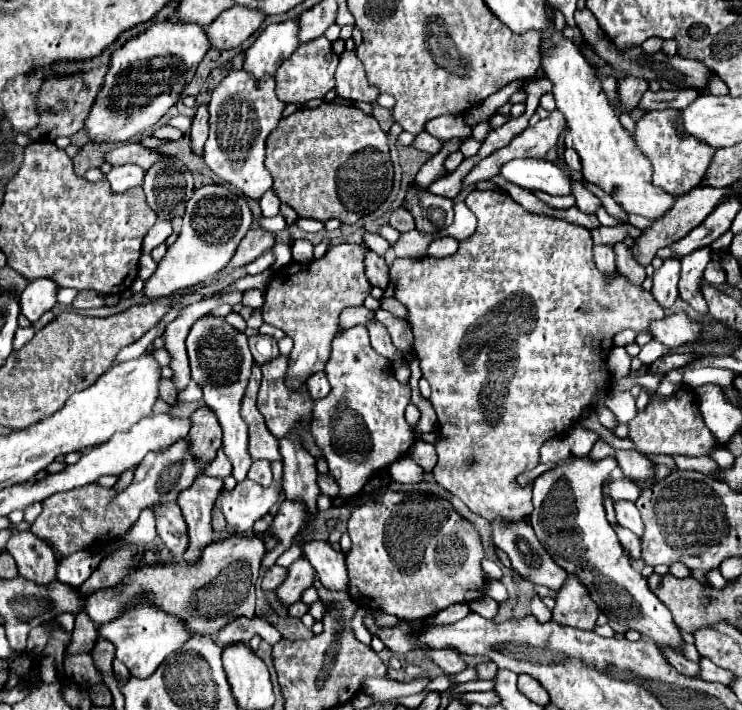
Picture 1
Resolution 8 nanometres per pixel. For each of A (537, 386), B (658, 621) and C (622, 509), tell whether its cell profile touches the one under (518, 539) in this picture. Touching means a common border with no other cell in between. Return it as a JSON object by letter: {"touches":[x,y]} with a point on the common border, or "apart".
{"A":{"touches":[508,522]},"B":{"touches":[546,549]},"C":"apart"}

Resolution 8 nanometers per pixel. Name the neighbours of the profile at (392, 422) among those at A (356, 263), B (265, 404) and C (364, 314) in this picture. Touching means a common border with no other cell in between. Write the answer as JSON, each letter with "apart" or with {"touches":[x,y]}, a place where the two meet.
{"A":{"touches":[330,348]},"B":{"touches":[311,432]},"C":{"touches":[351,327]}}

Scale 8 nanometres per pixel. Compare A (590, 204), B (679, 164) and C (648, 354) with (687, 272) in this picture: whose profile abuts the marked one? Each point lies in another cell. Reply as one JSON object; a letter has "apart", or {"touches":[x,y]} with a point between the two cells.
{"A":"apart","B":"apart","C":"apart"}

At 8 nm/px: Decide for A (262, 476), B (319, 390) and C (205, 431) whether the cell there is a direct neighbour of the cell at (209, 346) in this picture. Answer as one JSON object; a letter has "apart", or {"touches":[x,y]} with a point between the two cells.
{"A":{"touches":[248,469]},"B":"apart","C":{"touches":[219,424]}}

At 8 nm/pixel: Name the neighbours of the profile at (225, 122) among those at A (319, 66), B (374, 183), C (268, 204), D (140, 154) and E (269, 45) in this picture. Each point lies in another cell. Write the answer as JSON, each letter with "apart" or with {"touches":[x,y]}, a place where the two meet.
{"A":{"touches":[276,93]},"B":{"touches":[264,154]},"C":{"touches":[264,193]},"D":"apart","E":{"touches":[255,76]}}

